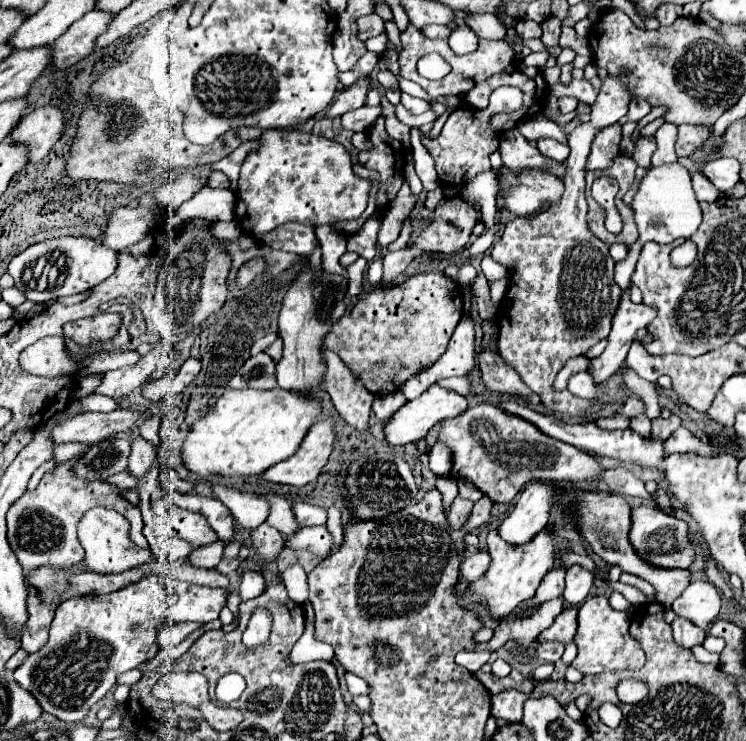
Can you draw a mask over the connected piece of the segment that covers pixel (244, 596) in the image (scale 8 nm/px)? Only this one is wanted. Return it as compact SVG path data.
M247 572L243 575L239 588L242 601L257 598L265 588L265 581L258 572Z

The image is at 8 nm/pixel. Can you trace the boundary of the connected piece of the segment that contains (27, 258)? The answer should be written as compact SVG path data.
M60 236L36 242L22 250L8 264L8 274L14 278L16 288L28 294L28 300L46 302L52 298L80 294L94 288L96 284L110 278L116 266L118 254L106 248L100 240L84 236Z

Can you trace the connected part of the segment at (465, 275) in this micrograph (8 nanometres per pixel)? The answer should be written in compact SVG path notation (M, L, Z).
M462 264L462 266L460 266L460 272L458 272L458 284L470 288L472 282L474 282L474 278L476 278L476 270L474 270L474 266L470 266L470 264Z

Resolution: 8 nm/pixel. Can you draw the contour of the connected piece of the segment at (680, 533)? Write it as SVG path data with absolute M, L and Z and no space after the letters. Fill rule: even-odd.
M652 506L632 508L630 544L644 562L656 568L690 568L690 564L694 562L694 548L688 536L688 524Z

